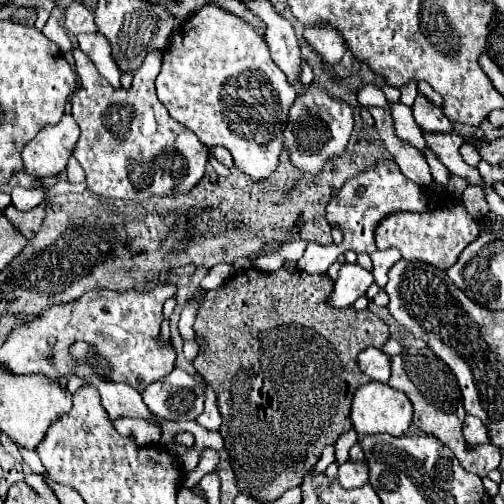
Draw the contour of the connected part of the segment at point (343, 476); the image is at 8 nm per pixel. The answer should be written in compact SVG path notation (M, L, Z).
M346 461L338 467L338 481L344 489L354 489L366 485L370 479L370 467L368 463L362 461Z

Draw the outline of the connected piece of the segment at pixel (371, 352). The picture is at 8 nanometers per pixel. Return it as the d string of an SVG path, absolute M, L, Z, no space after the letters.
M366 349L360 353L360 369L370 375L374 381L388 383L390 379L390 355L380 349Z

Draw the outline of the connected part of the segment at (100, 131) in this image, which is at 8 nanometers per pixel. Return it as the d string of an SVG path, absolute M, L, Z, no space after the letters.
M74 49L78 87L70 97L72 117L80 127L80 139L74 157L86 173L88 189L104 199L144 201L152 195L170 197L190 193L208 163L208 147L200 139L176 123L156 97L156 75L162 65L162 53L152 51L142 67L134 73L130 89L114 89L104 81L88 55Z

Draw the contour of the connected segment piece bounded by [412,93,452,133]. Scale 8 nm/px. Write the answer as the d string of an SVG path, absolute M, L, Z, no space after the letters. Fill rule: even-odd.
M418 93L418 97L416 97L416 101L412 105L412 113L414 113L416 123L424 131L442 131L442 133L450 133L452 131L452 123L442 113L442 107L436 107L422 93Z

